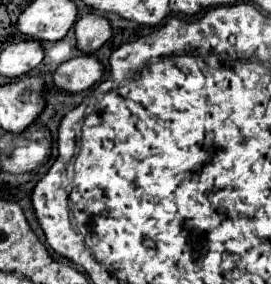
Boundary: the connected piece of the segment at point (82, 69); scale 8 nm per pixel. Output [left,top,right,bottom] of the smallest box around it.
[52,54,102,94]

